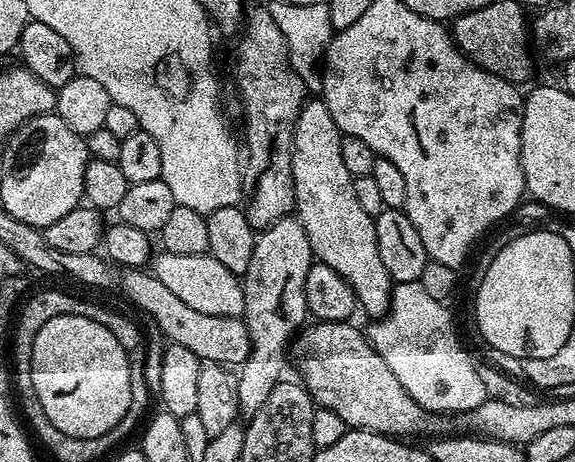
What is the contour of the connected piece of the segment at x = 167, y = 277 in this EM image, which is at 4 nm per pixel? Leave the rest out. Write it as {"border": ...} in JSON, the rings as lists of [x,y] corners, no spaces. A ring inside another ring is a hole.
{"border":[[[164,252],[156,255],[151,266],[152,273],[156,274],[163,285],[183,304],[196,308],[198,312],[207,312],[211,316],[231,316],[241,318],[245,313],[245,288],[238,275],[227,272],[219,260],[208,254],[199,256],[175,256]],[[157,262],[157,263],[156,263]]]}

